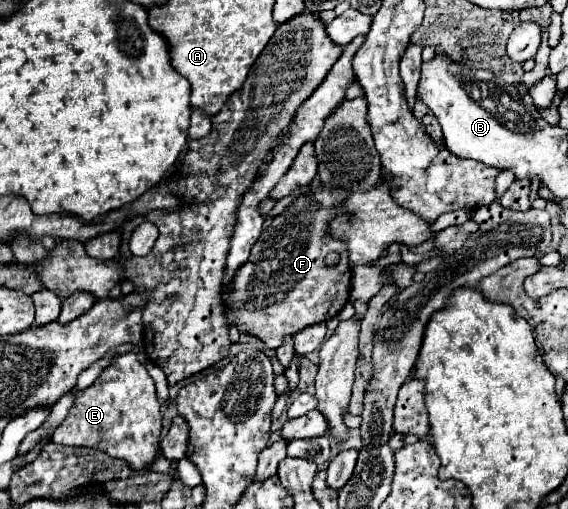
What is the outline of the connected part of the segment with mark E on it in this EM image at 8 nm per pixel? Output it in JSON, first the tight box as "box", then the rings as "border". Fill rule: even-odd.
{"box":[51,353,161,469],"border":[[[123,353],[115,355],[97,381],[77,395],[75,405],[69,409],[65,421],[55,429],[51,441],[101,449],[111,457],[125,459],[133,469],[143,469],[159,451],[161,419],[161,407],[151,375],[137,361],[135,353]]]}

